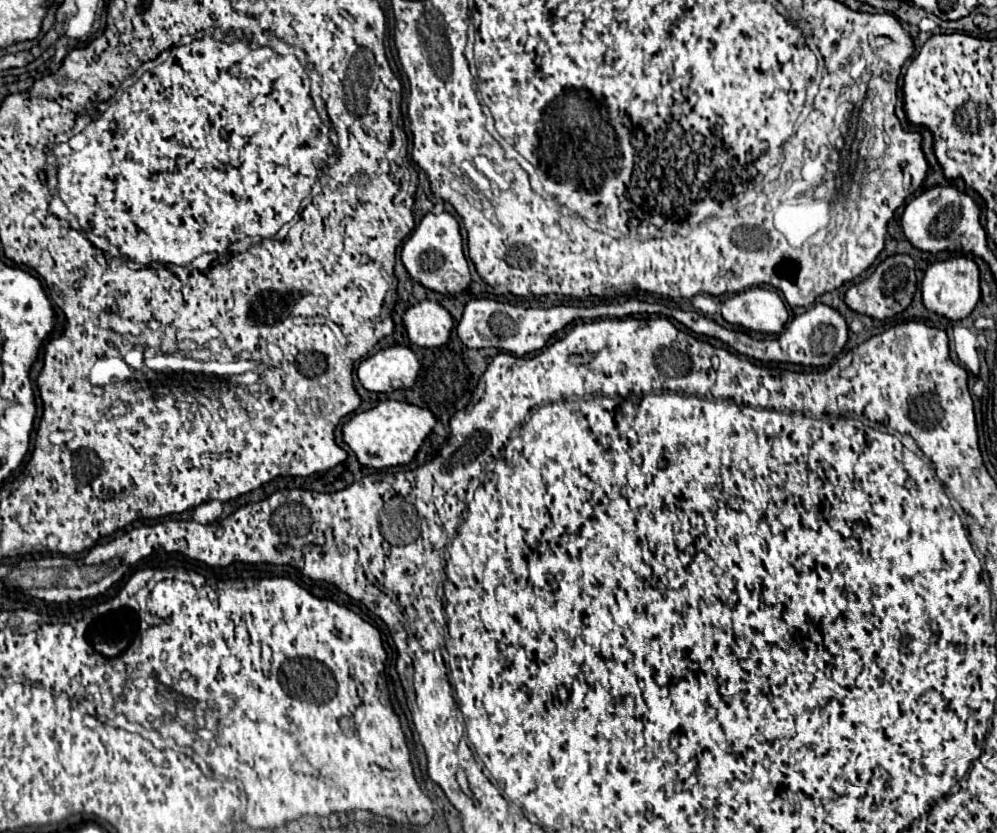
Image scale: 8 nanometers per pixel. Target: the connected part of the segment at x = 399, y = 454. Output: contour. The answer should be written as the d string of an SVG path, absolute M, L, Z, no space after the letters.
M383 400L379 406L355 414L343 426L343 440L351 446L351 450L357 454L357 460L363 466L371 466L371 468L389 468L397 464L401 466L401 464L409 464L415 458L425 438L433 432L435 424L437 418L429 408L421 408L397 400Z

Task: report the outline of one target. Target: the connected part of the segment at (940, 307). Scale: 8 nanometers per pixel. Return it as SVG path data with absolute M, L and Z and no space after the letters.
M955 256L949 260L933 262L925 272L921 294L923 294L923 304L927 310L933 310L939 316L945 316L949 320L963 320L971 314L971 310L981 298L979 266L969 256Z

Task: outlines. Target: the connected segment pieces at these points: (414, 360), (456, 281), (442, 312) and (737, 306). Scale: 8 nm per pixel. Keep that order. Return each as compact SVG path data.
M389 346L363 360L357 368L361 384L371 392L393 392L411 388L421 370L419 358L409 346Z
M447 210L441 214L425 214L421 224L413 230L409 240L403 246L401 260L411 274L413 280L421 282L425 288L435 290L439 294L455 294L461 292L469 286L471 276L469 276L469 260L463 250L463 238L459 232L459 222L455 216Z
M423 300L405 312L405 326L413 344L433 348L449 342L453 318L439 302Z
M749 288L723 302L723 318L755 332L779 334L789 318L787 306L775 290Z

